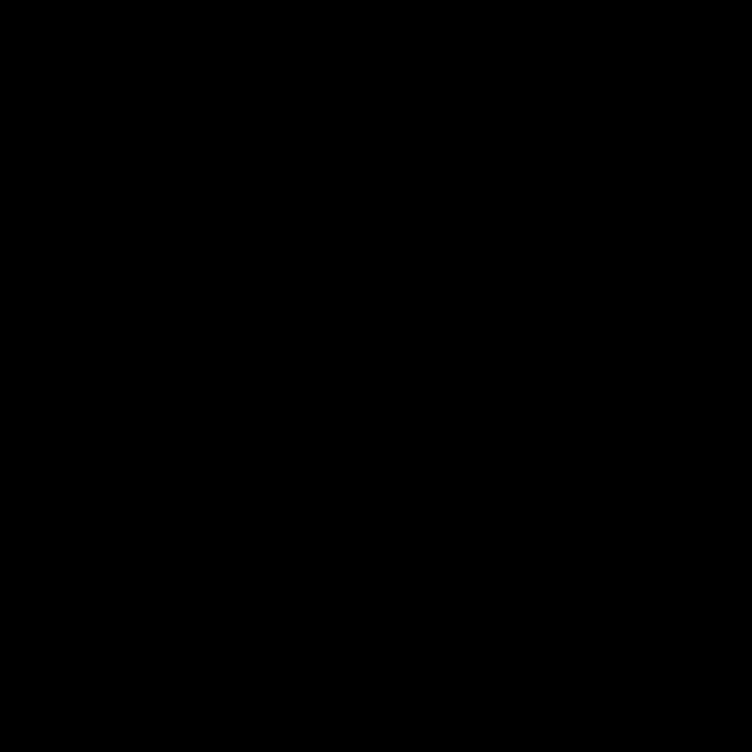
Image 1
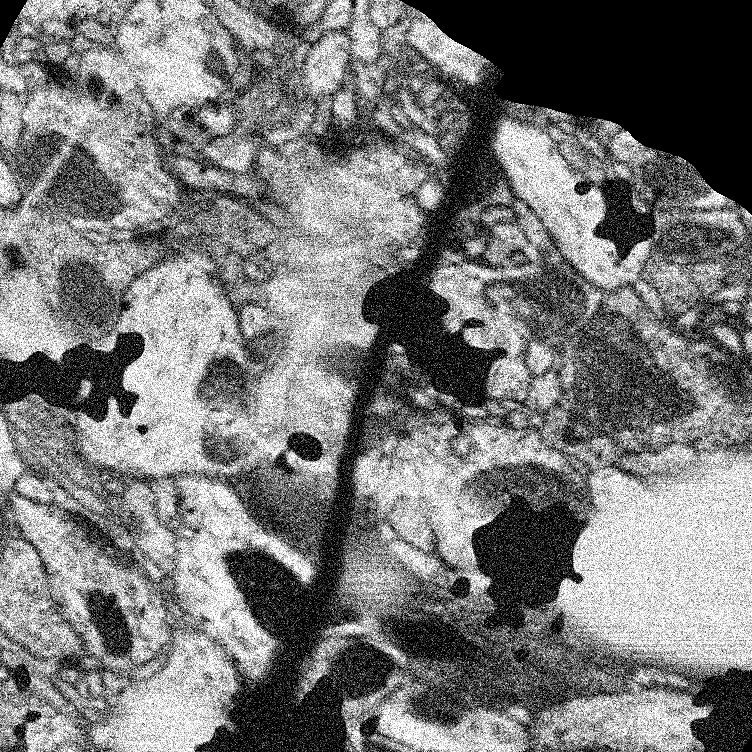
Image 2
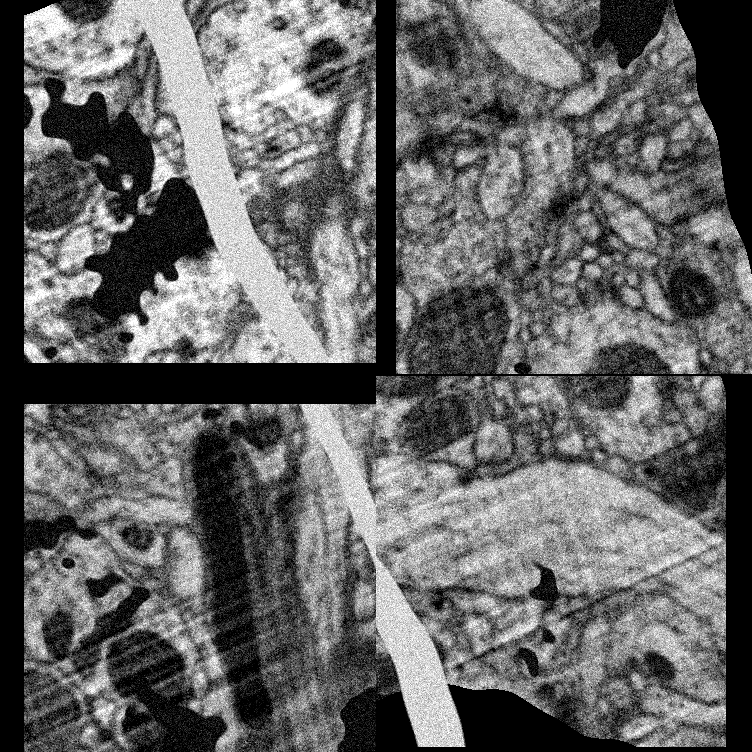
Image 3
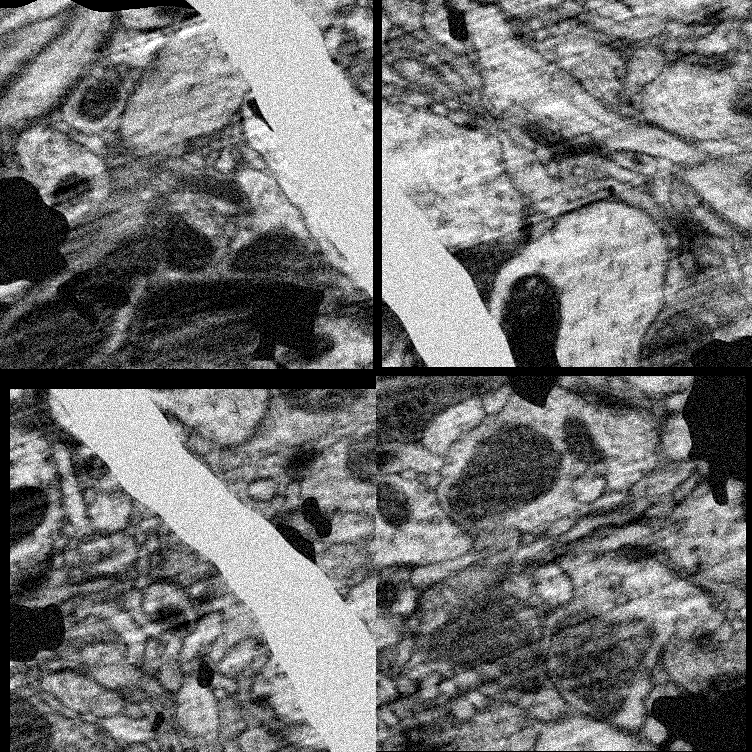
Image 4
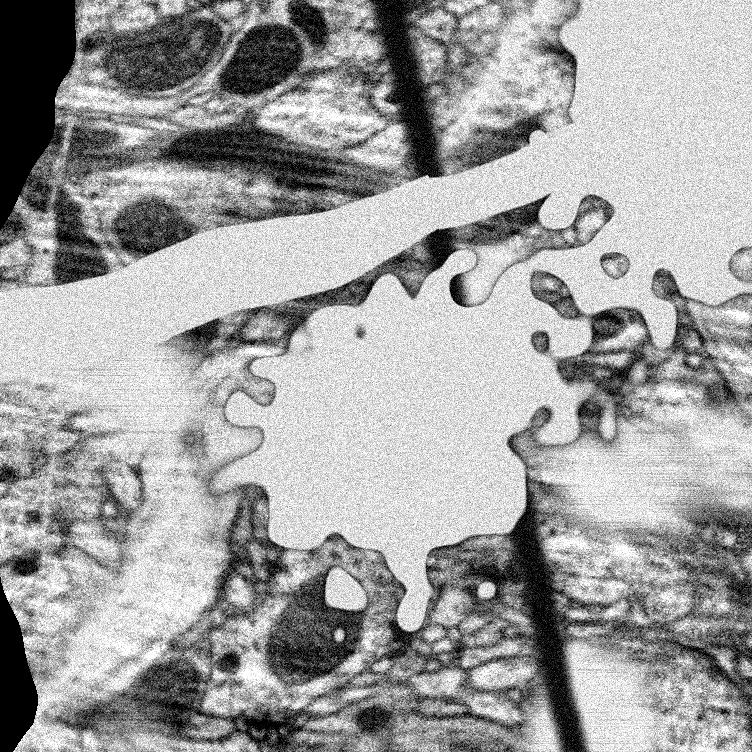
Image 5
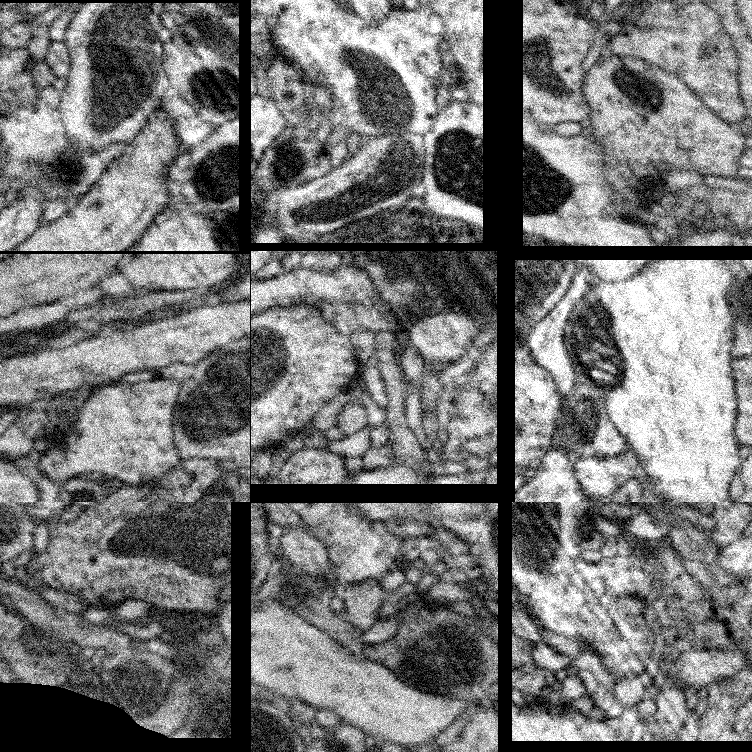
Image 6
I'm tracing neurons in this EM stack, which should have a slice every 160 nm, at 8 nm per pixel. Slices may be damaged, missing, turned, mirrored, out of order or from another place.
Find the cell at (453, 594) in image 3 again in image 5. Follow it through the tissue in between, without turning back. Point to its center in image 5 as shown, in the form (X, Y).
(35, 510)

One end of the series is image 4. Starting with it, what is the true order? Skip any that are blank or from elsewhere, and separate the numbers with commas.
4, 2, 6, 5, 3

